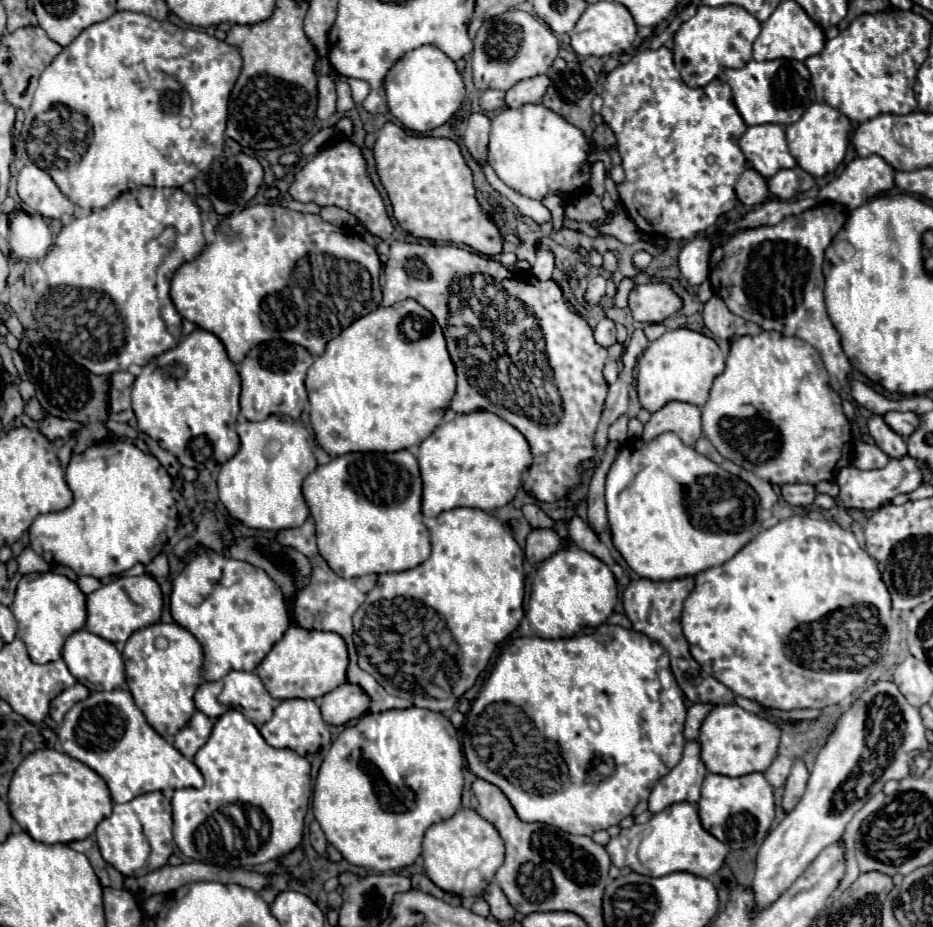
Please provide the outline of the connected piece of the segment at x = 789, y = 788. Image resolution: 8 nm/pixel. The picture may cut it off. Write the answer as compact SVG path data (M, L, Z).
M795 759L793 769L791 769L789 777L787 777L785 795L783 795L783 809L785 809L785 811L791 811L791 809L797 805L799 797L801 797L803 791L805 791L807 781L809 781L809 769L807 769L805 761L803 761L803 759Z

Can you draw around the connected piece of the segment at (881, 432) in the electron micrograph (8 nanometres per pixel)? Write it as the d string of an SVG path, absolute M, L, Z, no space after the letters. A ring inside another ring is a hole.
M871 415L867 419L867 427L869 427L869 433L871 437L875 439L877 447L881 451L885 451L889 457L897 459L897 457L903 457L907 455L907 443L901 435L897 435L881 415Z

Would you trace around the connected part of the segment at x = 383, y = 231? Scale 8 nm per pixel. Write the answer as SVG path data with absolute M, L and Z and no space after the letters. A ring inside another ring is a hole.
M337 139L329 147L323 147L311 161L307 161L297 173L289 187L289 193L295 201L313 201L319 207L335 205L351 215L355 215L359 221L365 223L365 227L371 234L382 240L387 240L393 233L394 227L387 215L387 207L379 191L375 189L369 173L367 163L363 157L363 149L355 145L351 139Z

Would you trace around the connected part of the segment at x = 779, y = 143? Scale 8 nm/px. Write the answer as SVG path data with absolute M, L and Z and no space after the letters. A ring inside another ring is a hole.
M781 125L747 127L747 131L739 139L739 145L747 157L747 163L765 179L773 177L781 169L797 165L787 149L785 129Z

